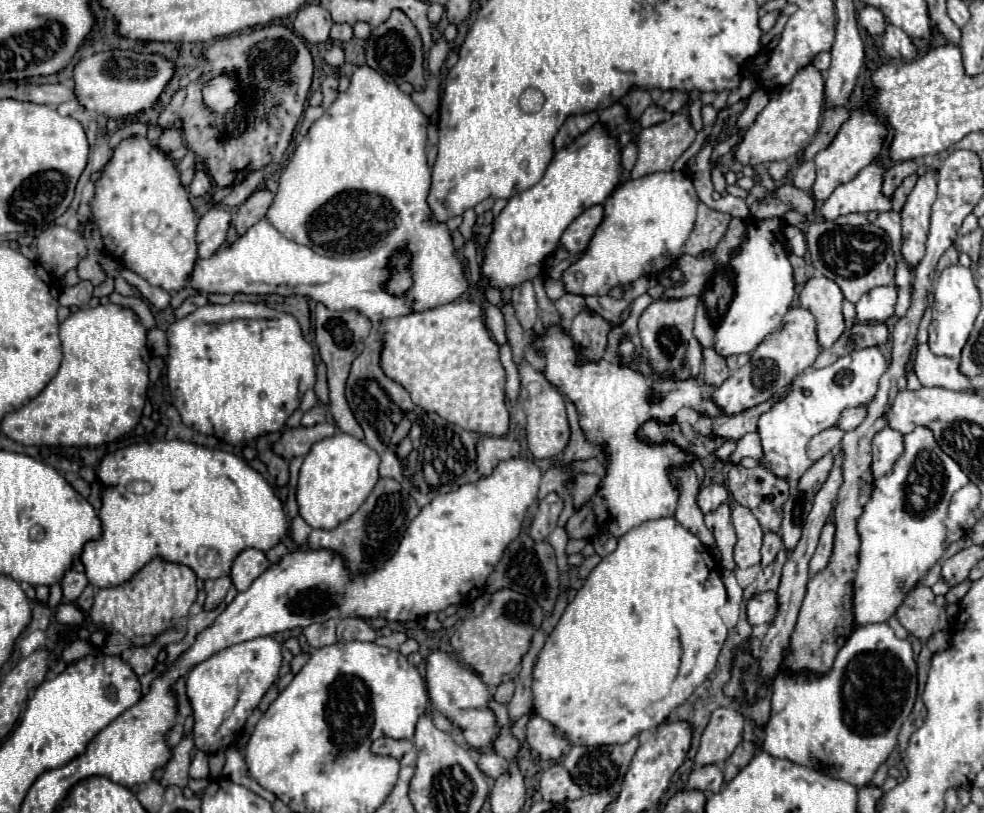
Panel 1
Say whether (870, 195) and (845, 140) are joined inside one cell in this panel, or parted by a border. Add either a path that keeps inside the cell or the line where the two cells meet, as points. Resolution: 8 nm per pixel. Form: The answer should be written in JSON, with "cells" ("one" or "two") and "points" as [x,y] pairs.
{"cells":"two","points":[[821,203],[826,201],[840,184],[850,182],[850,180],[853,180],[858,175],[858,172],[861,172],[873,161],[878,160]]}

